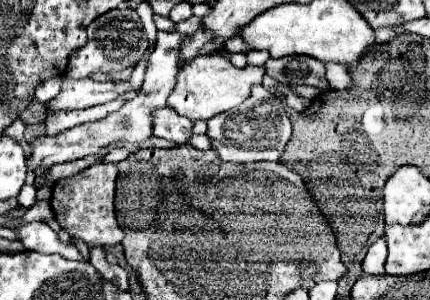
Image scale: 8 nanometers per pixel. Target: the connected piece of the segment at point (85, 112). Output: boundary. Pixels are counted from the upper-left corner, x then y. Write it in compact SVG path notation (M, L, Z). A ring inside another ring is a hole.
M118 97L118 99L108 101L104 105L96 105L96 107L82 109L82 111L48 111L48 117L46 117L46 133L48 135L56 135L56 133L64 131L68 127L82 125L82 123L88 123L88 121L104 119L106 115L118 111L124 103L126 103L126 99Z

